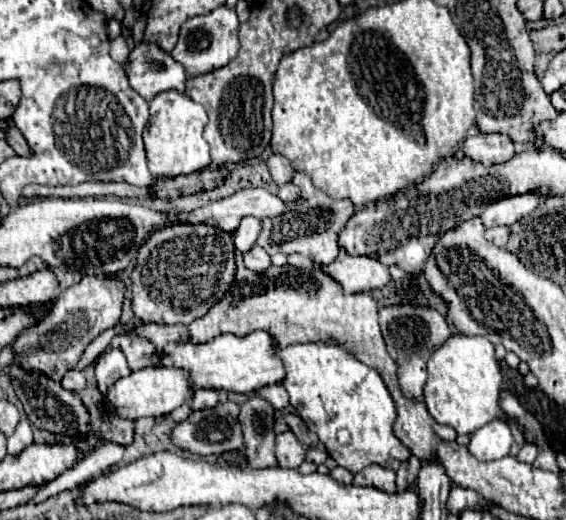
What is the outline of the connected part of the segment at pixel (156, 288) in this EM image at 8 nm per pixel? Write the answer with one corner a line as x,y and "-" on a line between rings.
173,224
157,230
139,250
133,270
133,312
143,322
187,324
217,304
235,280
233,236
209,224

